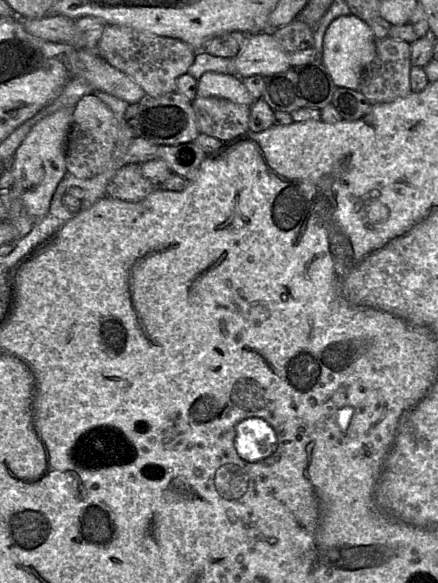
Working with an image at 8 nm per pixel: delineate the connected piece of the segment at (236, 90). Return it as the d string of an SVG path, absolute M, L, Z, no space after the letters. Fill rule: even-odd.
M206 72L197 82L197 97L218 97L249 107L256 100L234 73Z

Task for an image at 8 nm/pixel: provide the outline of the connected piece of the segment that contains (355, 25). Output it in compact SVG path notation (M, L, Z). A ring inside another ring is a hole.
M348 14L334 19L325 31L321 62L337 87L359 90L361 77L376 55L376 37L359 17Z

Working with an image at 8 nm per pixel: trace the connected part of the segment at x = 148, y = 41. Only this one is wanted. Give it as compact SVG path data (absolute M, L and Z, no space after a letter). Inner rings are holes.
M107 25L96 46L96 53L100 57L140 85L146 95L153 97L176 91L178 78L187 73L196 52L190 45L176 38L119 25Z

